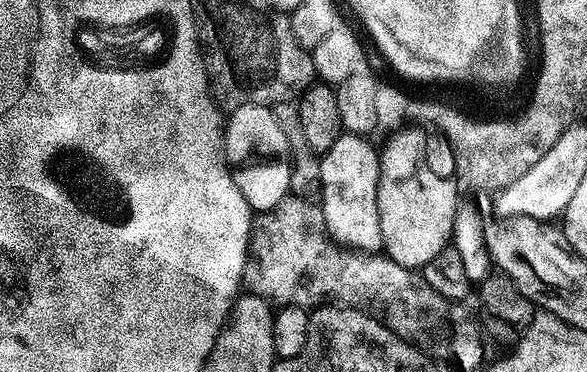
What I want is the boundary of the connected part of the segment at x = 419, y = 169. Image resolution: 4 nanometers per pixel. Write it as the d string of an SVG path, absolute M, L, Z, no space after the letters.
M404 128L390 135L387 151L383 150L379 162L379 187L377 188L377 208L381 216L382 253L401 264L406 270L415 272L428 266L443 250L448 249L454 232L454 218L457 209L457 191L450 177L442 178L431 170L427 163L427 140L417 131Z

